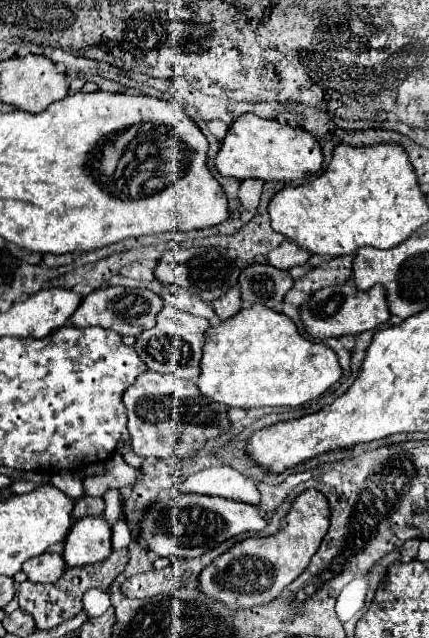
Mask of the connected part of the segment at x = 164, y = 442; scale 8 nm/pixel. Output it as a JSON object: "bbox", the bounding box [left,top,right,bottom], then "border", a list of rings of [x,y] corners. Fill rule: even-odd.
{"bbox":[124,371,228,459],"border":[[[146,371],[138,377],[138,381],[126,389],[124,405],[128,411],[128,431],[132,451],[144,459],[190,459],[204,445],[228,433],[228,407],[206,399],[194,381],[176,379],[174,375],[160,375],[154,371]]]}

